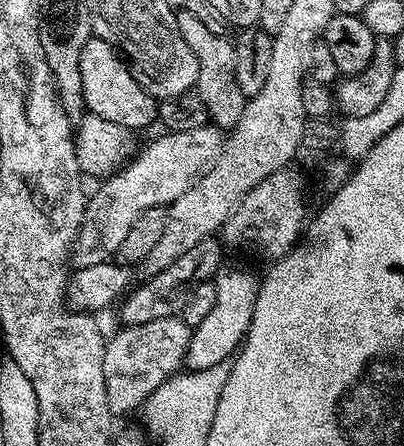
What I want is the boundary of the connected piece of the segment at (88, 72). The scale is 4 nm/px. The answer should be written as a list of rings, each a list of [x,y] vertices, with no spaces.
[[[92,36],[79,55],[79,73],[83,75],[83,97],[89,113],[119,123],[119,127],[130,131],[145,129],[158,120],[158,98],[151,97],[135,78],[120,53],[99,36]]]

